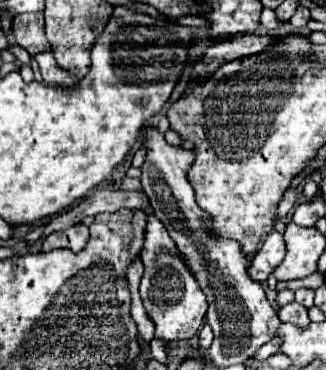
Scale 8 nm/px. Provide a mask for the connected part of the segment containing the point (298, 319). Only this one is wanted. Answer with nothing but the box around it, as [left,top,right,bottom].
[278,301,310,327]

